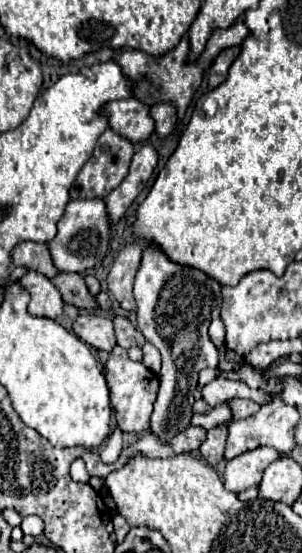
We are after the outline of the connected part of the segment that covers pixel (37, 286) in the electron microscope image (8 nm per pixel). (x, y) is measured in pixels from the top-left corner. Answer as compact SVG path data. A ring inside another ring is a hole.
M28 271L24 277L20 277L18 285L30 293L30 305L28 305L30 315L48 319L56 319L58 315L62 315L64 301L60 299L60 293L56 291L56 287L48 277L36 271Z

